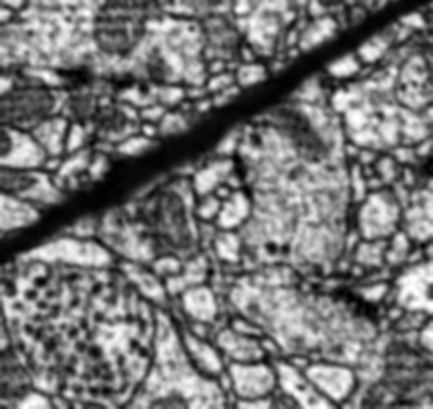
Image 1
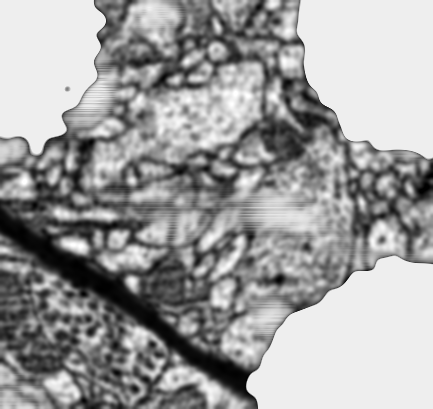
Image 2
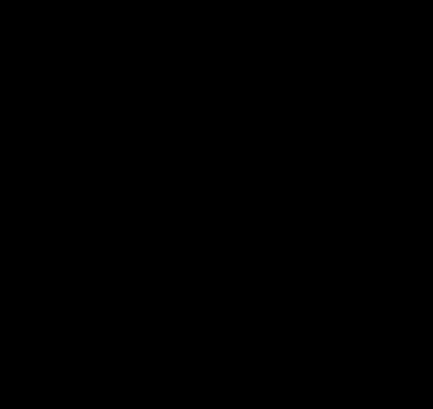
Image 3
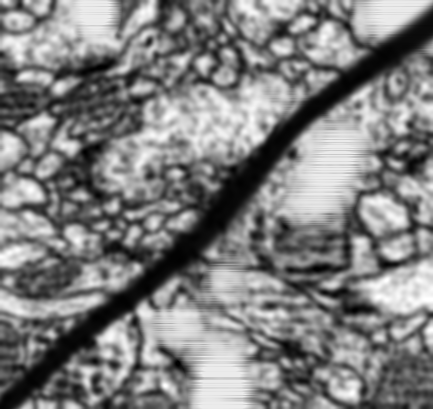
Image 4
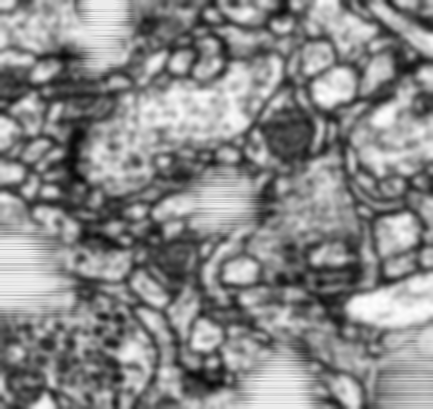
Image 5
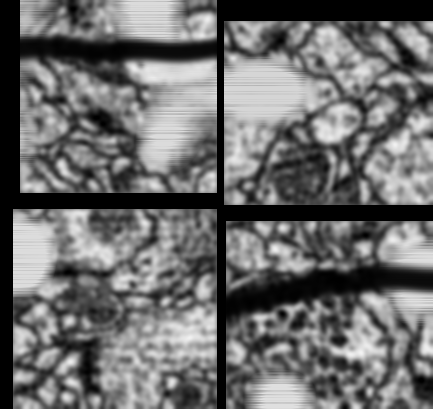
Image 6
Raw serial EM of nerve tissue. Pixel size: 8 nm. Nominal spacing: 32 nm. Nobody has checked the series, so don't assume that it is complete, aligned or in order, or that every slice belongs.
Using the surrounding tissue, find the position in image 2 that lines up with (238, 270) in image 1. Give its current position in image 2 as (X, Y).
(230, 315)

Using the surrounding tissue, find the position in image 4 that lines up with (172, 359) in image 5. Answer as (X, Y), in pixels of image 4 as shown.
(156, 343)

